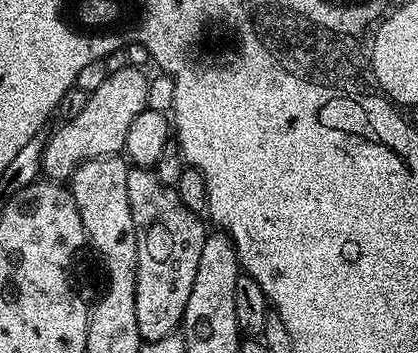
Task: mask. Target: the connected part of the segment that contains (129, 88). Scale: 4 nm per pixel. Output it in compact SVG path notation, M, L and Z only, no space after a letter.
M128 65L125 69L113 68L106 80L88 94L86 107L69 121L63 122L56 134L47 138L44 148L42 173L53 183L64 183L73 171L92 157L110 157L124 149L130 125L149 104L148 77L140 69Z

